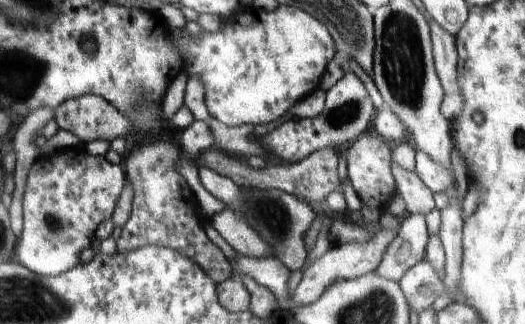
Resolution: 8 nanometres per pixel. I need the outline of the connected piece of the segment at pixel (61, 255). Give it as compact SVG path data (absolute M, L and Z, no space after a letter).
M80 145L40 156L25 193L25 230L17 249L20 263L45 276L59 276L76 267L96 228L113 217L125 183L120 164L112 165L104 156L92 157Z

